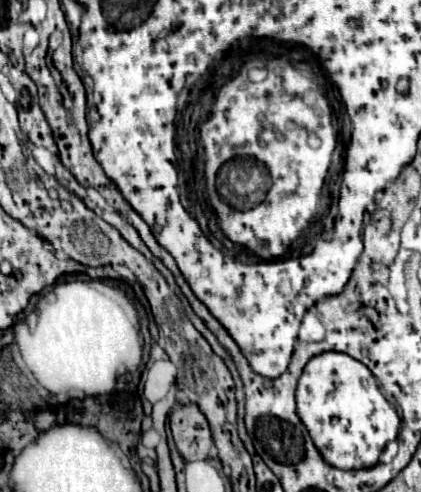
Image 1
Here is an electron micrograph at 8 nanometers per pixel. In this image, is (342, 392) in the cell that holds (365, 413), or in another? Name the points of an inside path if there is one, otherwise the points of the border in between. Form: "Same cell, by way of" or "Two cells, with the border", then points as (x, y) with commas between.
Same cell, by way of (354, 403)

